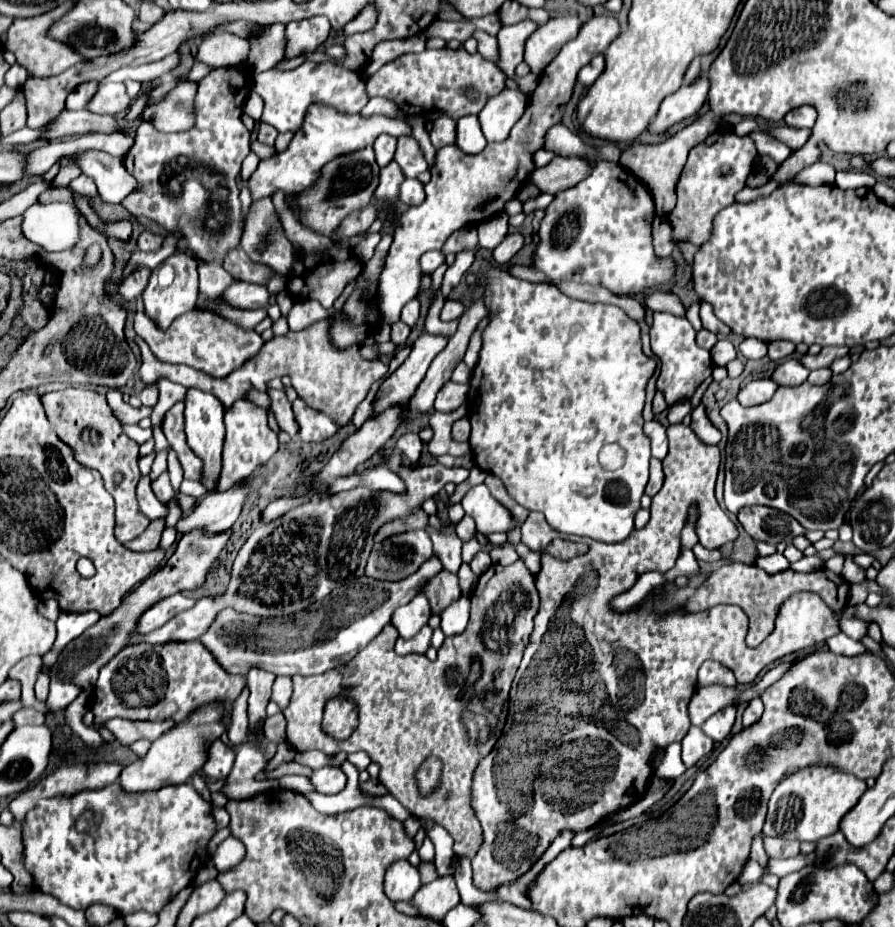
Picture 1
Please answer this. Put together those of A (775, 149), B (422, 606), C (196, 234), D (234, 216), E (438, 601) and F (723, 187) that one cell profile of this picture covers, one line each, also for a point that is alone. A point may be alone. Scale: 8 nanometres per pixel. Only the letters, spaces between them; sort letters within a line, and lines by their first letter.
A
B
C D
E
F

